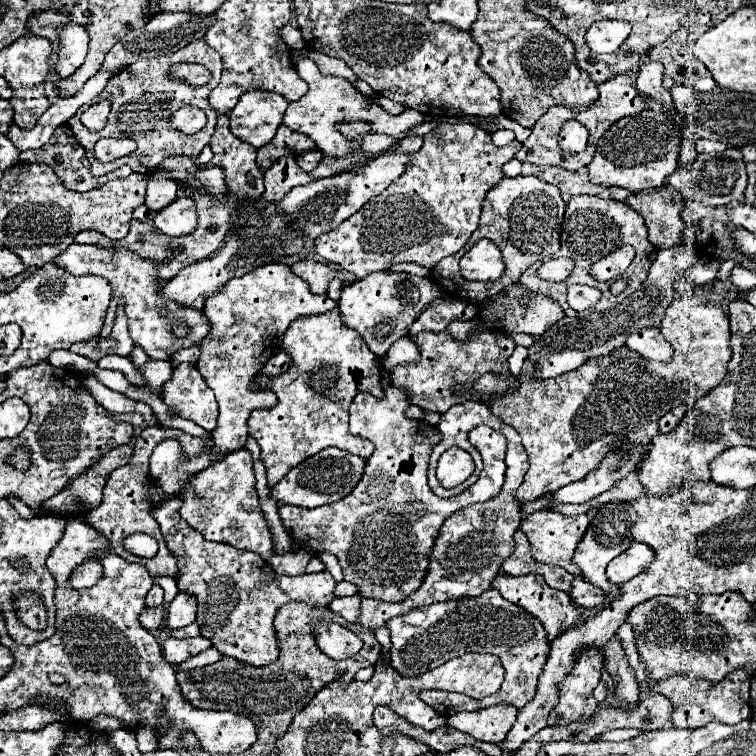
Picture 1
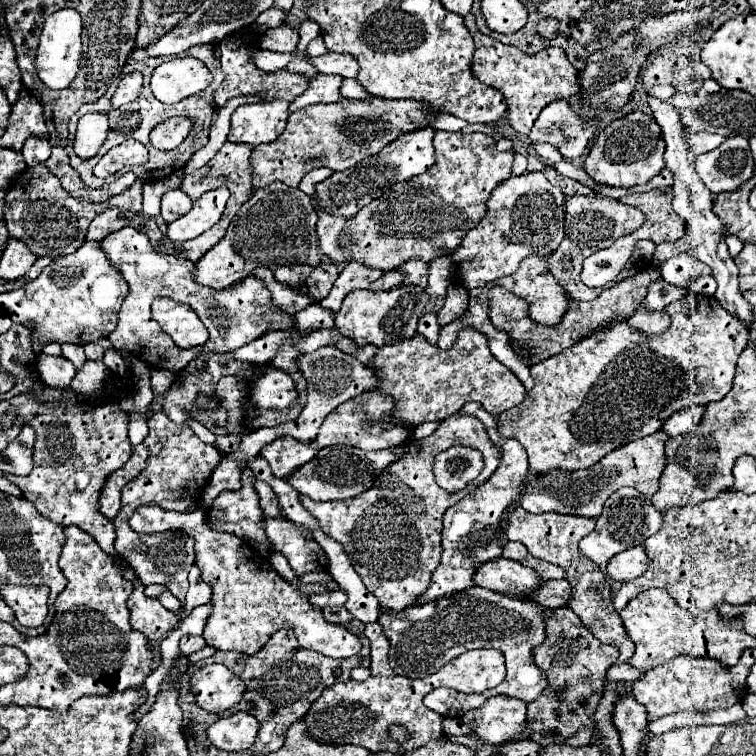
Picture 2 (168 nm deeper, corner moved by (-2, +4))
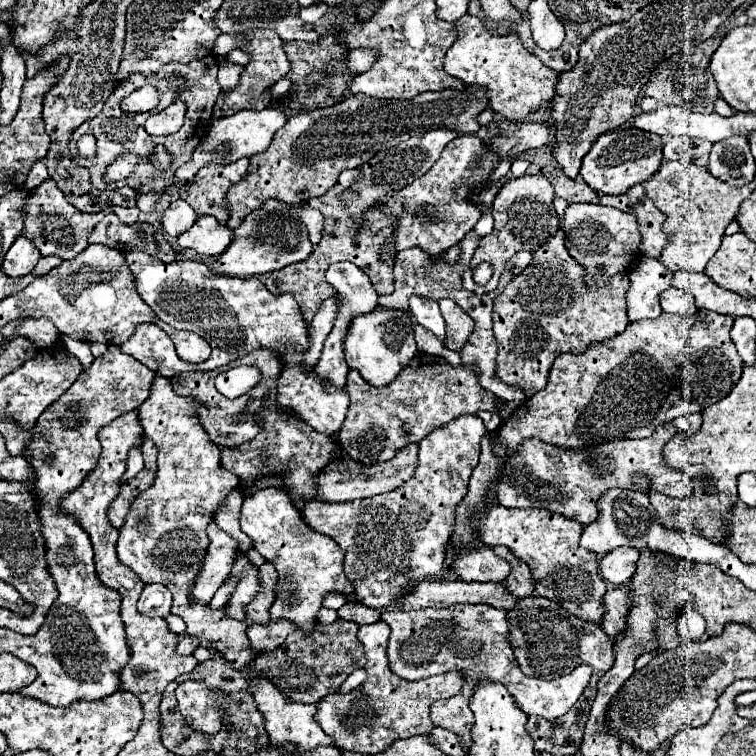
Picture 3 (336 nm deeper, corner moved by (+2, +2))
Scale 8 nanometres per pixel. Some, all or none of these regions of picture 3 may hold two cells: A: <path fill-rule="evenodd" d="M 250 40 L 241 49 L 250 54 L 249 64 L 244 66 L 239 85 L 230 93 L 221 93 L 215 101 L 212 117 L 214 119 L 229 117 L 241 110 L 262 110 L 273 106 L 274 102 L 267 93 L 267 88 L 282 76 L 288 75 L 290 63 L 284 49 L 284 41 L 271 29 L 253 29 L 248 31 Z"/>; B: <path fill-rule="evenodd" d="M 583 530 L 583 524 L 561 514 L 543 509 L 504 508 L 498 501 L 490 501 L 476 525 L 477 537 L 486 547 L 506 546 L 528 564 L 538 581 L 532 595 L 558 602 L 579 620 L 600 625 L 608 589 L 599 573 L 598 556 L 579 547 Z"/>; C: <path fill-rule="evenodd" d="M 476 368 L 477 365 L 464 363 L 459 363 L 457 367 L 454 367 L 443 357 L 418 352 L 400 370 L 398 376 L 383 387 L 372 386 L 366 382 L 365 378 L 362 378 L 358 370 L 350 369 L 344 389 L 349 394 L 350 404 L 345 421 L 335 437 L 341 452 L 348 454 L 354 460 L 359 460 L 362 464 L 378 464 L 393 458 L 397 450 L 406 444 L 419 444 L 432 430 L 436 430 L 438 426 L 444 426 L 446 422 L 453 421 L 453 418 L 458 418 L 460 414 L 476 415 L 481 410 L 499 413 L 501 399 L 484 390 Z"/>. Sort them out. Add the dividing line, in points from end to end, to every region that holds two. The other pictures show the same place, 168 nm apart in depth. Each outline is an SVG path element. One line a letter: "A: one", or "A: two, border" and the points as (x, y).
A: one
B: one
C: one

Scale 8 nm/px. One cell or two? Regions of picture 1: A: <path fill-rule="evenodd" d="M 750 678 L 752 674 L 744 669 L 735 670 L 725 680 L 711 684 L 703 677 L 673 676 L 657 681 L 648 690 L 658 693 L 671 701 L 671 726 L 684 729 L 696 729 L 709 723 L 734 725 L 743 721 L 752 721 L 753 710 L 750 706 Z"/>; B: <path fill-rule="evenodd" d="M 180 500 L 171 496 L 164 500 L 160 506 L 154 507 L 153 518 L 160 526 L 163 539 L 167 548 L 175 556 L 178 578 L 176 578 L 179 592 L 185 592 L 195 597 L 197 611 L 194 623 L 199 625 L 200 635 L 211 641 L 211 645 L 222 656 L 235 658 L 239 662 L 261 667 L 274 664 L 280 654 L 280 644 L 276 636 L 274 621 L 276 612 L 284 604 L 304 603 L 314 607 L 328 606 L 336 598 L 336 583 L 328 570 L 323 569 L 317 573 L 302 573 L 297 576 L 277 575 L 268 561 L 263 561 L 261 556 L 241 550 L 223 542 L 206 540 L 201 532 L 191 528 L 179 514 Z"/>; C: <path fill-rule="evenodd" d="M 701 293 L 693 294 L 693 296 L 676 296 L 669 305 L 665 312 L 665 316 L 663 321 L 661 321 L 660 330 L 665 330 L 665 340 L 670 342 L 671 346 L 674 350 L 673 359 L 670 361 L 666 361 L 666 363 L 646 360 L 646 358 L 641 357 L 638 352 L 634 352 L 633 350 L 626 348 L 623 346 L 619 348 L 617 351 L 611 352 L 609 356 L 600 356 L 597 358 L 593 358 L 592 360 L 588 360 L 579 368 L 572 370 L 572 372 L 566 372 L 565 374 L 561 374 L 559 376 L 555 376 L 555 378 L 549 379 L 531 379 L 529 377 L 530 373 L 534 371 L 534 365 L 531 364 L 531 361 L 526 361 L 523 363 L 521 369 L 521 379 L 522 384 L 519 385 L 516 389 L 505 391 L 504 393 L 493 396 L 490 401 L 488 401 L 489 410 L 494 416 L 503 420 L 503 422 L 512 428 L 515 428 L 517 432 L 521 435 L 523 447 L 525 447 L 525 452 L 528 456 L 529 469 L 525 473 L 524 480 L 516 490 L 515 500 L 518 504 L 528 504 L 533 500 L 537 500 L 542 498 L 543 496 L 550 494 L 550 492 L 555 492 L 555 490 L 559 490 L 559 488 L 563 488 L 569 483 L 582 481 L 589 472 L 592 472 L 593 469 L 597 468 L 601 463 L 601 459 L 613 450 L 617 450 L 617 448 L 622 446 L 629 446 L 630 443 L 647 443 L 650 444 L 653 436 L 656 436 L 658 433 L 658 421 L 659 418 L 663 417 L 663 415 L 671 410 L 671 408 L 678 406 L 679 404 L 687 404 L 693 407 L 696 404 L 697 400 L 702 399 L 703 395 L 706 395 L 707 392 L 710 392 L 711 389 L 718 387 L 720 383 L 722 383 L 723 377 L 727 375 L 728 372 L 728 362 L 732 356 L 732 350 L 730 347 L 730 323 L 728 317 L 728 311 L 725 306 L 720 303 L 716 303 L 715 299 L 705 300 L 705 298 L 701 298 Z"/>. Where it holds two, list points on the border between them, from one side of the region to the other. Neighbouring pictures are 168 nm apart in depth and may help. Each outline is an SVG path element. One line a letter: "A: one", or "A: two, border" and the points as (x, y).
A: one
B: one
C: one

